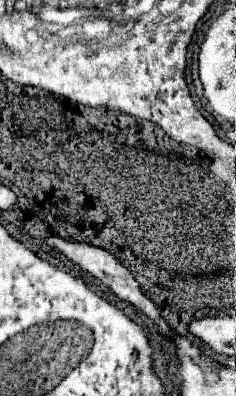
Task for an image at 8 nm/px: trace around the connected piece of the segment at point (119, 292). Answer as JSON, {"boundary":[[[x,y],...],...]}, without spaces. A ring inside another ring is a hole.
{"boundary":[[[51,236],[51,238],[47,238],[45,244],[51,246],[53,250],[59,250],[61,254],[65,254],[65,256],[67,256],[73,264],[77,264],[81,270],[93,274],[97,280],[101,280],[105,286],[109,286],[109,288],[115,292],[117,298],[121,298],[121,300],[133,304],[139,312],[143,312],[147,318],[151,318],[151,320],[159,326],[159,332],[169,332],[169,326],[167,326],[167,322],[161,318],[161,314],[159,314],[159,310],[155,308],[155,304],[153,304],[153,302],[141,292],[141,288],[139,288],[139,284],[135,282],[133,274],[131,274],[123,264],[119,264],[119,260],[117,260],[111,252],[103,252],[101,248],[93,248],[93,246],[89,246],[89,244],[69,242],[69,240],[63,240],[63,238],[59,238],[59,236]]]}

